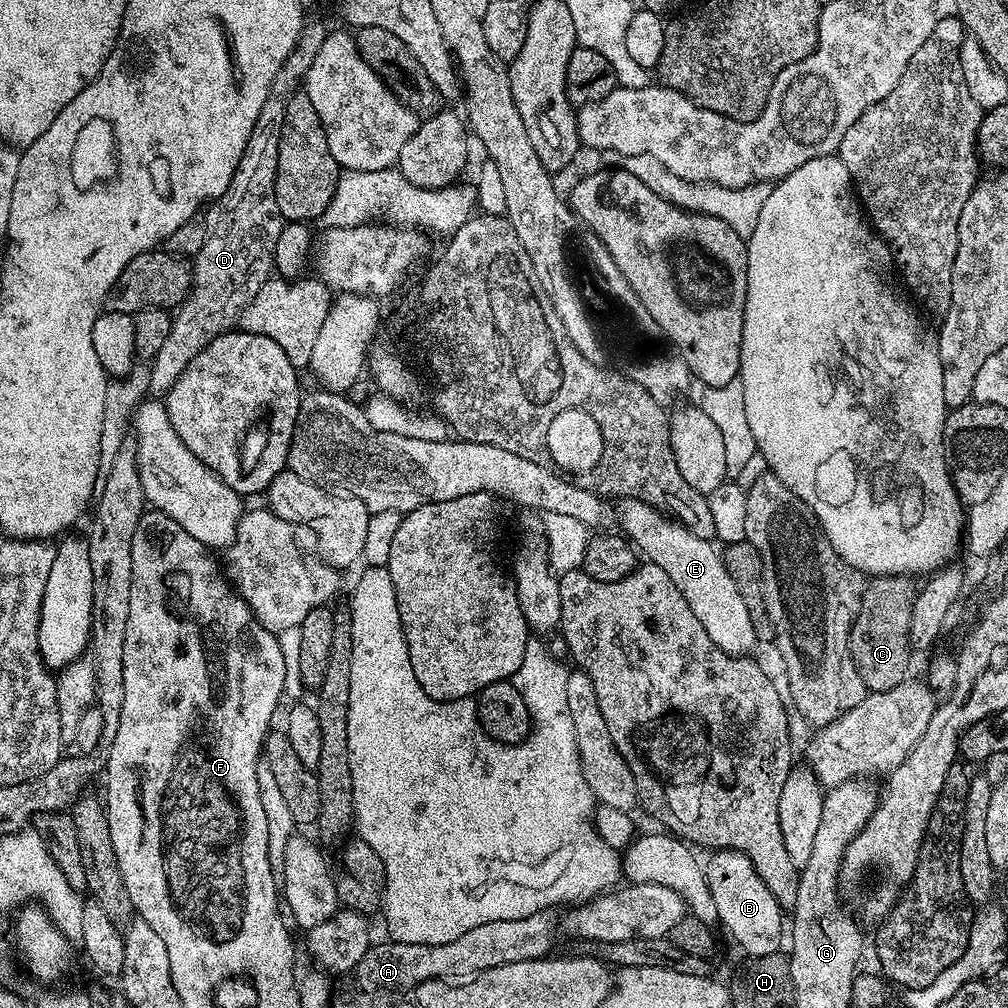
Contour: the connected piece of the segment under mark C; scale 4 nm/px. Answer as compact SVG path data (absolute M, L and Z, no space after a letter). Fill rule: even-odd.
M873 576L864 585L862 602L858 606L856 621L853 622L850 630L848 649L850 658L854 658L854 666L869 693L888 691L902 683L909 675L908 652L913 651L910 642L910 614L918 591L917 585L912 584L915 583L911 576Z

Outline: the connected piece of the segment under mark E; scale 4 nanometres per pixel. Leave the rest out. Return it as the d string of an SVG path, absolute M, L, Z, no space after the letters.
M624 498L619 504L618 524L624 527L623 535L639 549L647 563L656 564L670 574L670 582L682 590L682 598L690 602L694 618L706 626L706 634L710 634L716 647L725 654L751 653L748 651L758 644L754 626L750 626L746 602L742 602L742 594L738 594L738 586L734 586L734 578L730 578L724 557L714 546L716 544L698 538L698 534L673 522L663 511L646 502Z

